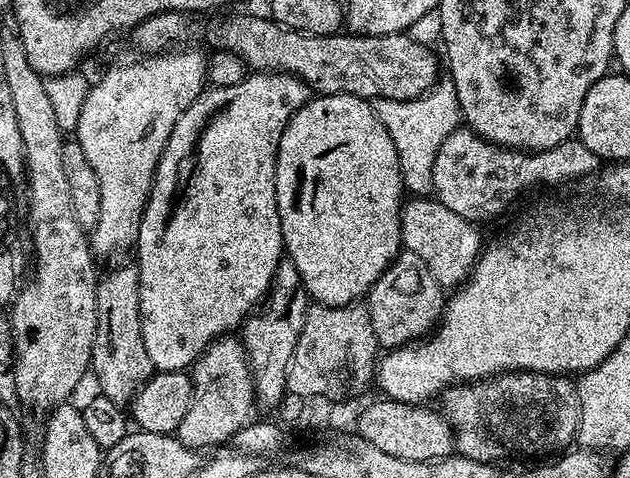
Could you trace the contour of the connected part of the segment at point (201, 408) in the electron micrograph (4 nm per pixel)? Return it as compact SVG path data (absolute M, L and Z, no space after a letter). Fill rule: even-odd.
M226 334L220 340L214 340L206 348L204 354L191 365L191 377L193 381L192 404L186 412L186 416L179 422L175 435L183 442L183 446L194 450L201 448L213 448L216 444L225 444L236 437L239 430L250 423L249 416L255 409L255 397L253 395L253 371L249 369L249 361L245 355L245 345L236 335Z

